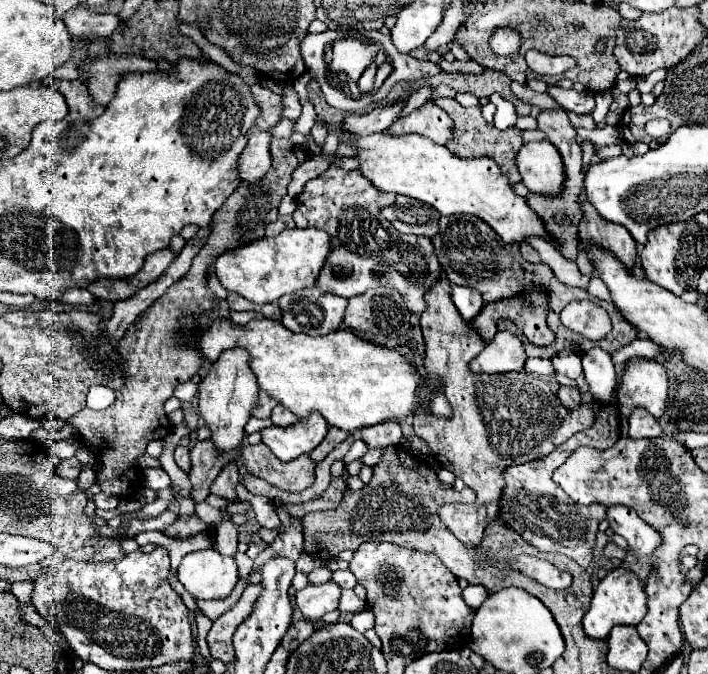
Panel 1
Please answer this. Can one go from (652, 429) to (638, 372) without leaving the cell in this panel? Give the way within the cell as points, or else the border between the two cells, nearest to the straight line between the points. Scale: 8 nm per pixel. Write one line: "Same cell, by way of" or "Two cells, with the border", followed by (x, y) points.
Two cells, with the border (626, 422), (629, 419), (631, 412), (636, 407), (641, 407), (645, 410), (648, 410), (652, 414), (652, 417), (658, 419)

